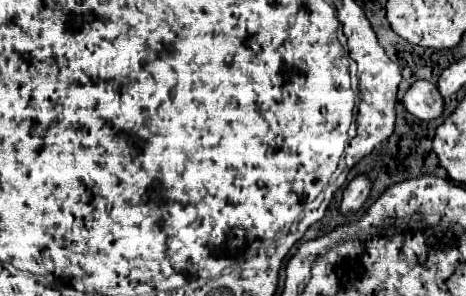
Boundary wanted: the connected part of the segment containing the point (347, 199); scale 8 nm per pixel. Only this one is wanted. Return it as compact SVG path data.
M358 175L344 191L344 197L342 197L342 203L340 203L340 213L346 215L346 217L350 213L356 213L364 205L364 201L366 201L366 197L370 193L370 185L372 183L370 183L368 177Z

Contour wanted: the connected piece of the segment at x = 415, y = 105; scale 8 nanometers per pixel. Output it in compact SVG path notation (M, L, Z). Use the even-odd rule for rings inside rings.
M416 81L404 95L404 107L422 121L438 119L444 113L444 99L434 83Z

